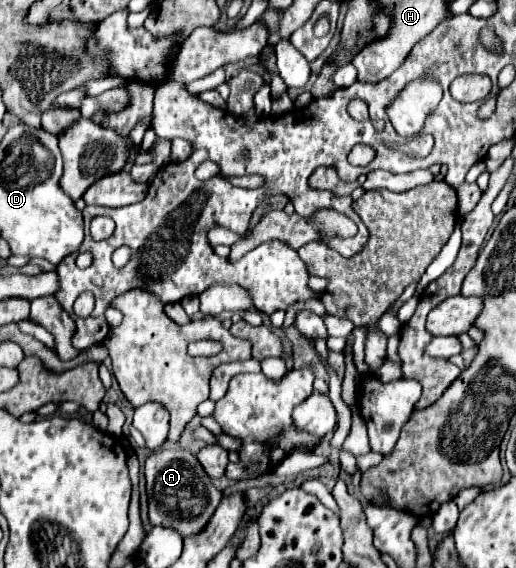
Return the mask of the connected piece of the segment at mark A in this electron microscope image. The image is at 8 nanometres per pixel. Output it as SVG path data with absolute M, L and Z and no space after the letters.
M156 450L148 456L146 466L146 490L150 506L150 522L160 526L176 528L184 538L196 534L206 526L220 502L220 490L214 488L210 476L204 472L202 464L188 450Z

